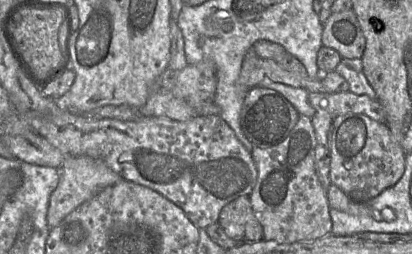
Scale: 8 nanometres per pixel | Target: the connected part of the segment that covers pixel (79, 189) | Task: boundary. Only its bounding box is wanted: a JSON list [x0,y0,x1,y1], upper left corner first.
[47,155,122,229]

